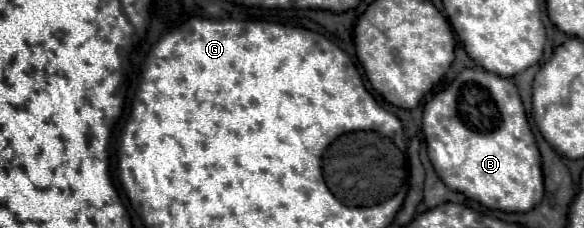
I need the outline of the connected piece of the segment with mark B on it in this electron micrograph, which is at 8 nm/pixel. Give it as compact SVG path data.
M465 68L443 92L435 94L425 104L423 134L431 164L435 152L433 168L437 176L451 190L463 192L467 198L481 202L489 209L503 212L529 212L541 202L543 198L541 154L527 124L519 92L509 78L493 76L493 72L485 72L483 68Z

